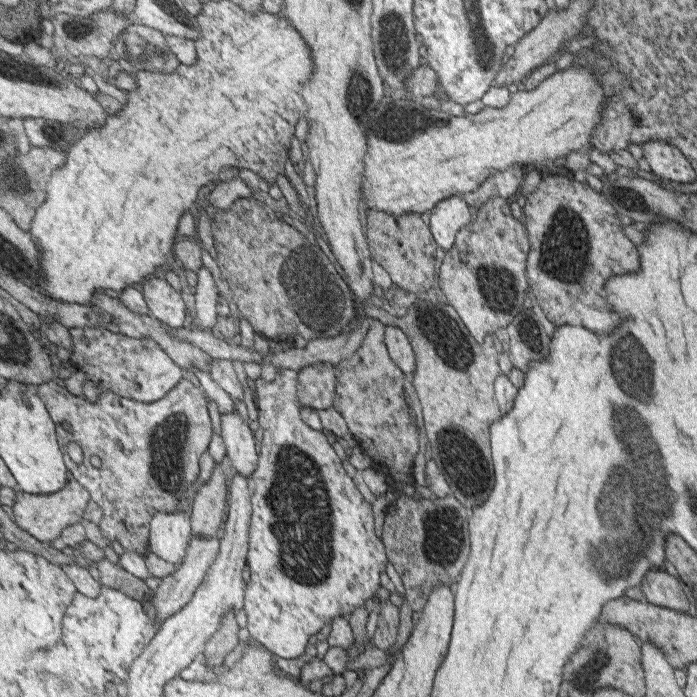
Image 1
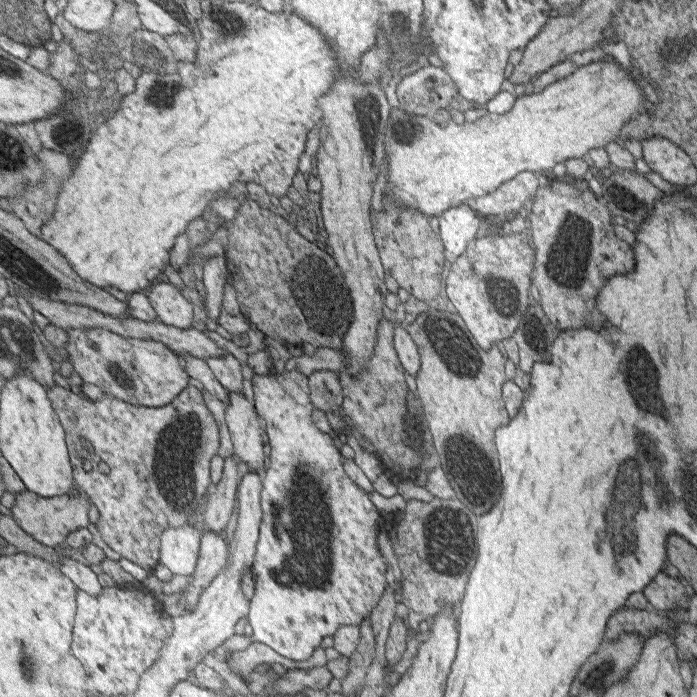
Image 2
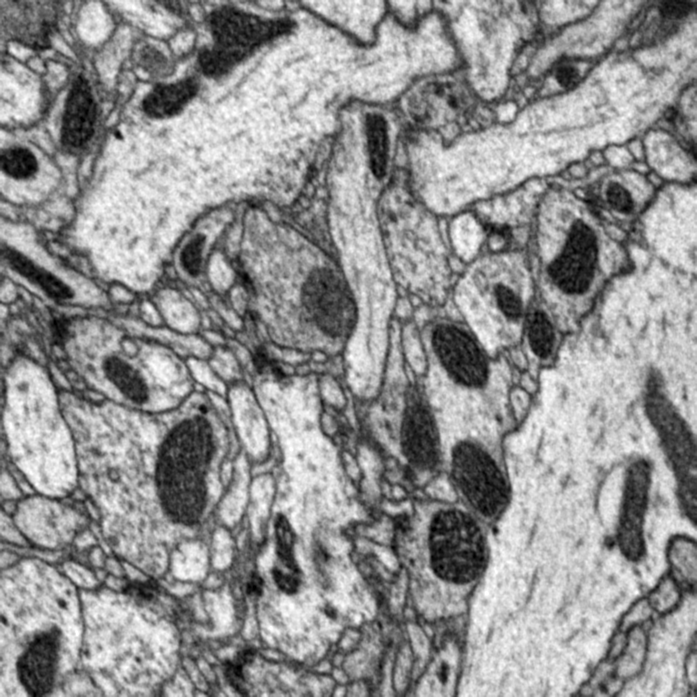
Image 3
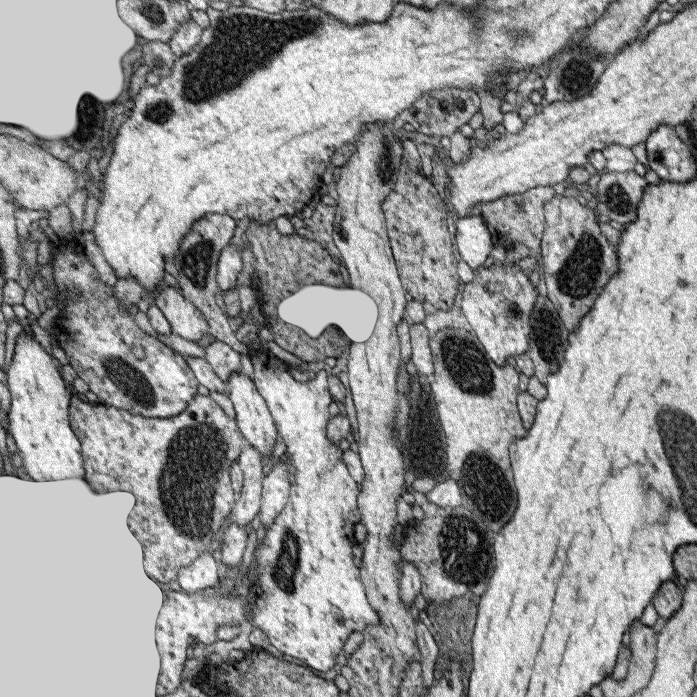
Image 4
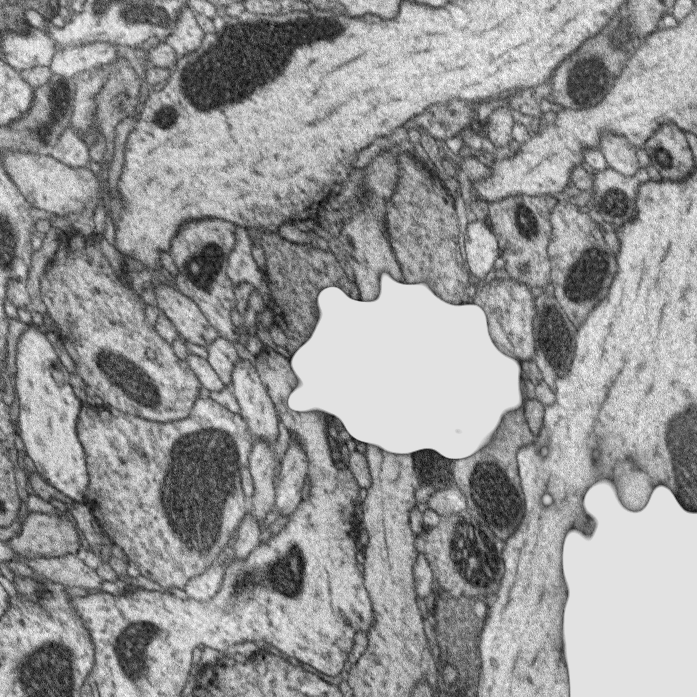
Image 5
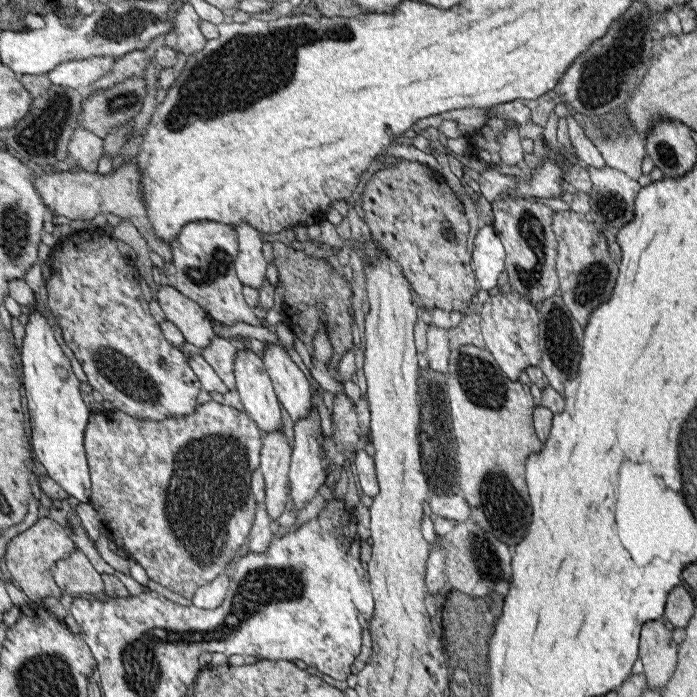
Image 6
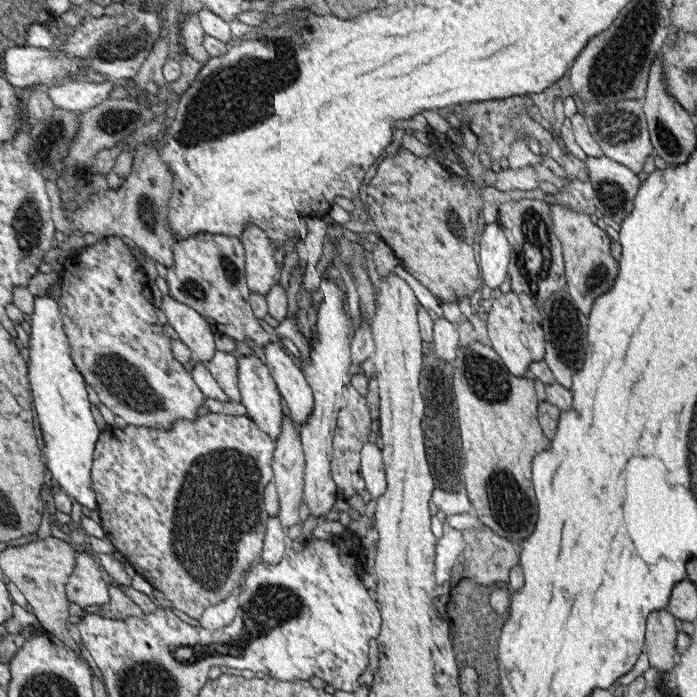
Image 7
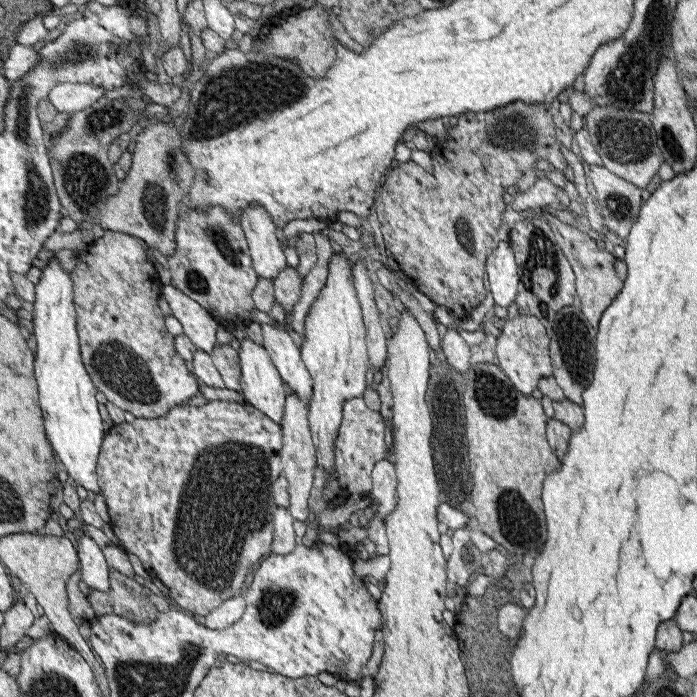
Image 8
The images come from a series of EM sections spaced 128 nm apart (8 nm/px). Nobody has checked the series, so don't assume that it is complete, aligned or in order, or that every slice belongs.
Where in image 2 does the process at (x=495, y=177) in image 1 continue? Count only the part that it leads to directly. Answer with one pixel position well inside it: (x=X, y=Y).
(x=510, y=197)

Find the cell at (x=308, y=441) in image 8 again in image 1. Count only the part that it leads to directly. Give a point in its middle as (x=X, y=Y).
(x=209, y=503)

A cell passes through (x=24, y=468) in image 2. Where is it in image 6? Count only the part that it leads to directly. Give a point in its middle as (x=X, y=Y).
(x=60, y=419)

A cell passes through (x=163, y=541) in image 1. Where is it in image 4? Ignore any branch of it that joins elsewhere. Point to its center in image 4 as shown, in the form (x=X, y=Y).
(x=204, y=573)

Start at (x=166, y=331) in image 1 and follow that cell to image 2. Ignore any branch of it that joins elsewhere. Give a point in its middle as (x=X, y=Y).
(x=23, y=258)

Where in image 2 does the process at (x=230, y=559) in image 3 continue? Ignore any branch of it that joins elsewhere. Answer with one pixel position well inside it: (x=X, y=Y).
(x=213, y=556)

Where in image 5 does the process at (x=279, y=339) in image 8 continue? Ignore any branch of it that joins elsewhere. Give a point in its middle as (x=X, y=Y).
(x=303, y=591)

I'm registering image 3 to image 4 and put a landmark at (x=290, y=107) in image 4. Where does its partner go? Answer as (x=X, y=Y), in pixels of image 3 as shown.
(x=290, y=107)

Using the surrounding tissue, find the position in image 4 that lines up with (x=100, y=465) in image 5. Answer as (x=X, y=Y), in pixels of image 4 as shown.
(x=100, y=465)

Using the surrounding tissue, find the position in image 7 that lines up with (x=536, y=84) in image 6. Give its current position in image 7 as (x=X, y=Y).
(x=534, y=73)

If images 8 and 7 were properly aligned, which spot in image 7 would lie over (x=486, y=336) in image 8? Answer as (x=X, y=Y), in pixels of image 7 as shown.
(x=484, y=325)

